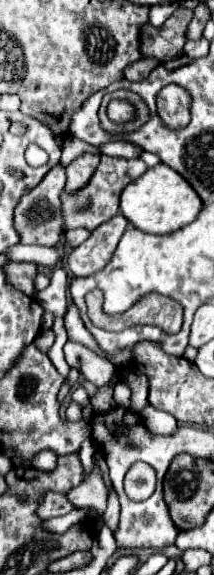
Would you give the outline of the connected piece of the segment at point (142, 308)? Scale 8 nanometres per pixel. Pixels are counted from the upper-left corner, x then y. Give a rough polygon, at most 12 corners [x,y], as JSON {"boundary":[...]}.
{"boundary":[[104,293],[86,295],[96,327],[119,332],[154,325],[182,327],[182,305],[160,293],[143,296],[128,311],[102,310]]}

